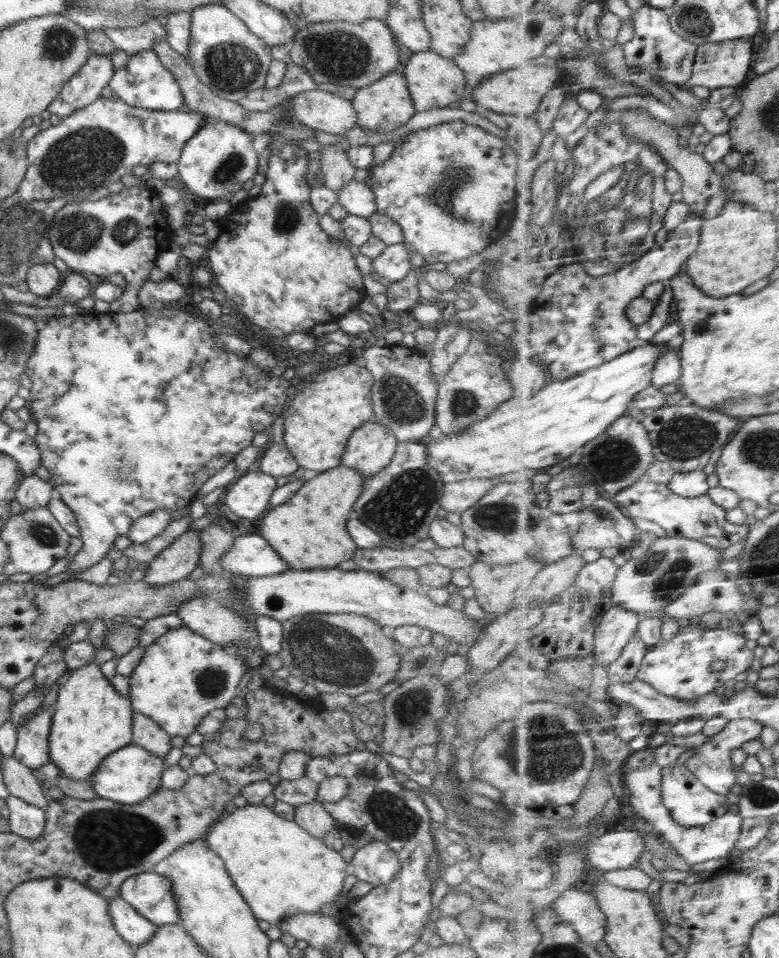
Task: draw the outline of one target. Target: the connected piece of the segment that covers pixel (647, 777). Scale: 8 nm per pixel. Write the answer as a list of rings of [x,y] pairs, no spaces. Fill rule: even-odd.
[[[654,762],[647,767],[640,767],[623,774],[624,785],[627,790],[627,800],[635,809],[635,812],[649,821],[654,830],[668,840],[675,850],[692,866],[708,862],[712,858],[724,858],[730,856],[735,850],[743,833],[745,818],[740,813],[729,812],[714,822],[704,826],[682,826],[673,816],[671,810],[663,801],[663,768]]]

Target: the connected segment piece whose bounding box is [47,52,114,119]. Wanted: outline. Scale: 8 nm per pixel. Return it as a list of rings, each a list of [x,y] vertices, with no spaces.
[[[92,52],[84,67],[63,84],[47,109],[61,119],[92,104],[109,84],[114,74],[110,56]]]

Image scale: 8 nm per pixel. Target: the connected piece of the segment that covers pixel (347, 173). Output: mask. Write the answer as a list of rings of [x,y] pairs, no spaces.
[[[340,144],[324,145],[319,151],[322,153],[320,162],[324,185],[338,193],[354,178],[357,168],[349,161],[347,151],[340,149]]]

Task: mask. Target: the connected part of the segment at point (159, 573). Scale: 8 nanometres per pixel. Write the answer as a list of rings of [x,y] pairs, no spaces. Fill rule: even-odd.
[[[188,528],[147,564],[143,581],[150,586],[160,586],[188,577],[200,562],[200,535],[200,531]]]

